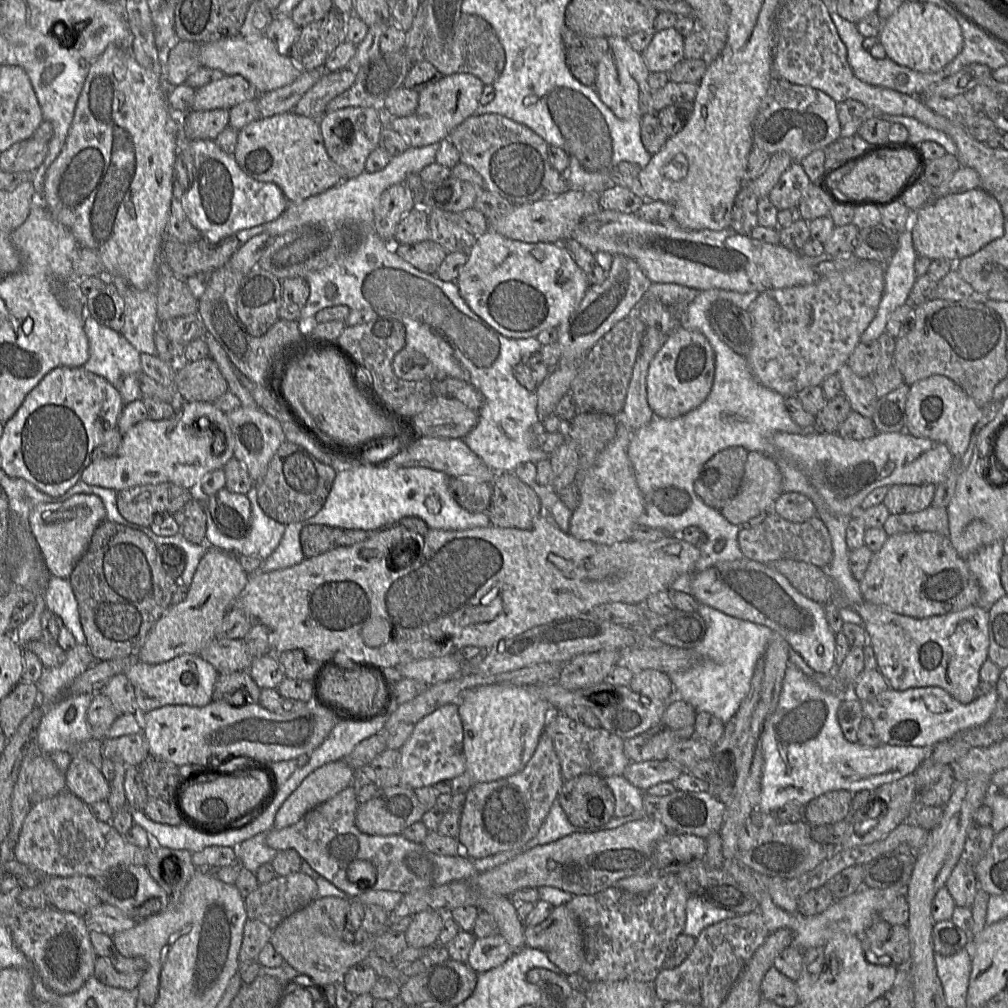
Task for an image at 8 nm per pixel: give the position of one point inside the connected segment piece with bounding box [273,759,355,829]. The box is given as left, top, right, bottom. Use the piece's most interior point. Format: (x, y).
(323, 783)

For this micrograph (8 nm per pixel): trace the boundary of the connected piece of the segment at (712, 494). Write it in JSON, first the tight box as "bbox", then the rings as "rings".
{"bbox":[693,447,747,510],"rings":[[[729,447],[703,465],[693,488],[706,505],[720,510],[736,495],[744,475],[747,454],[743,447]]]}

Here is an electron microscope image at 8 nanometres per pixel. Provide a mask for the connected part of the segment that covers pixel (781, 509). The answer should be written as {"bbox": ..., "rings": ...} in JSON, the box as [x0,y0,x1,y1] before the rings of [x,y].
{"bbox":[771,492,816,522],"rings":[[[782,492],[771,511],[790,522],[804,522],[816,515],[816,508],[807,496],[798,492]]]}

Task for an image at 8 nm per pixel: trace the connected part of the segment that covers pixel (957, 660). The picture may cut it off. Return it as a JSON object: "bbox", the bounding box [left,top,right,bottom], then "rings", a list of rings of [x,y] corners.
{"bbox":[851,601,988,704],"rings":[[[863,601],[851,604],[862,618],[877,661],[877,669],[890,688],[906,690],[917,687],[940,687],[962,704],[975,699],[979,672],[988,659],[988,610],[980,605],[926,618],[913,618],[888,608]]]}

